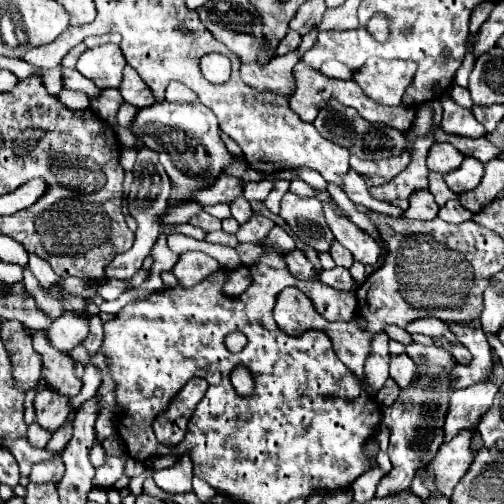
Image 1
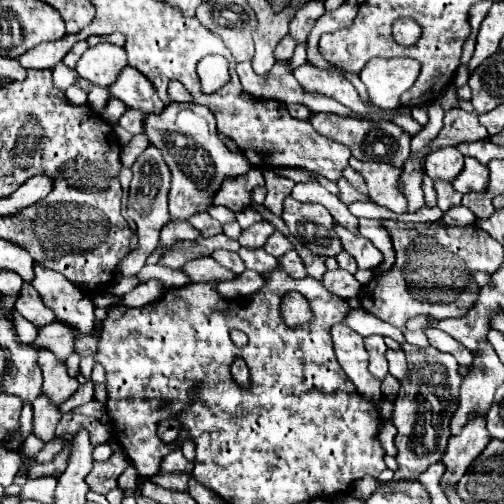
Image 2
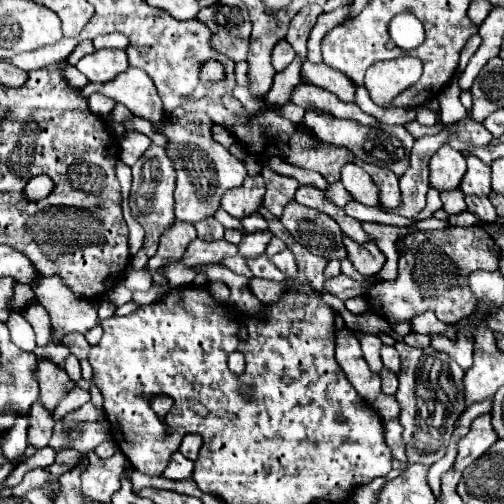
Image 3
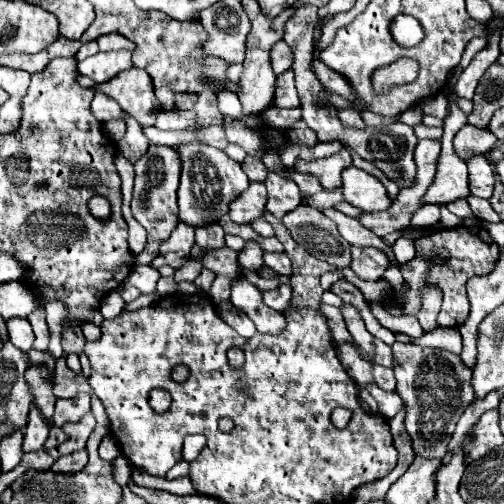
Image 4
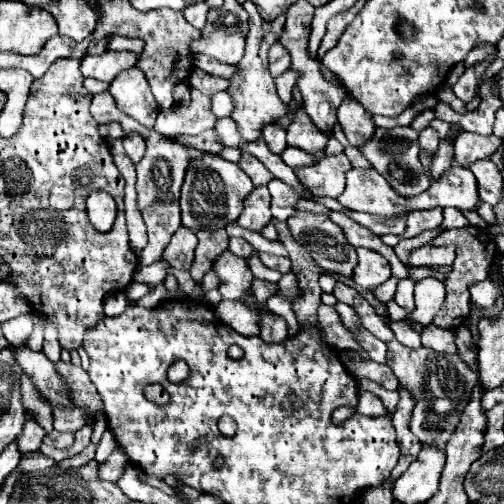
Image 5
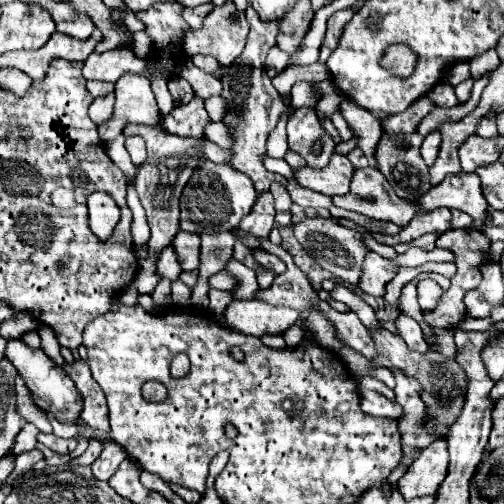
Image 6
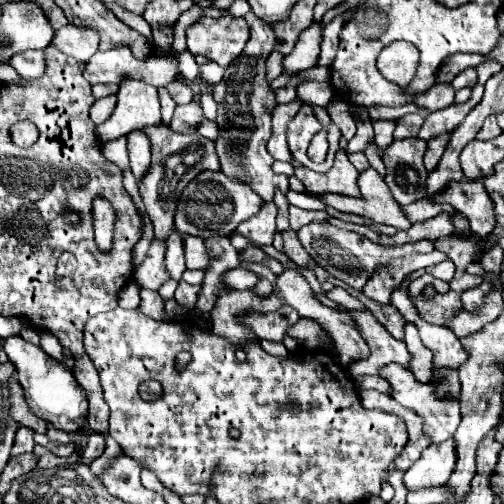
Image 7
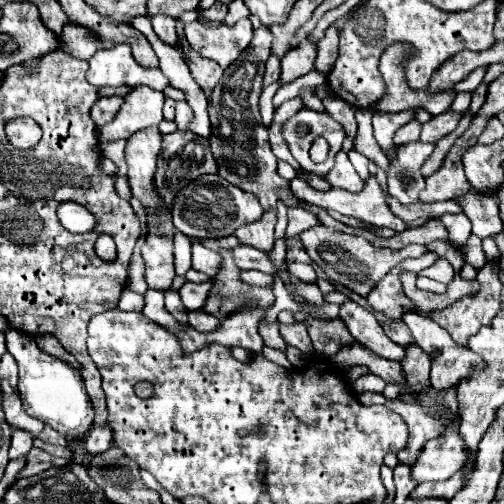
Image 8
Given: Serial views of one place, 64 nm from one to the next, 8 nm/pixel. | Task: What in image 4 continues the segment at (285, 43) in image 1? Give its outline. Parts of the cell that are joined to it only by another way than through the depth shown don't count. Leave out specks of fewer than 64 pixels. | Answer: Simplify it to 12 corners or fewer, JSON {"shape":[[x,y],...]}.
{"shape":[[280,40],[272,46],[272,68],[280,74],[292,66],[292,50]]}

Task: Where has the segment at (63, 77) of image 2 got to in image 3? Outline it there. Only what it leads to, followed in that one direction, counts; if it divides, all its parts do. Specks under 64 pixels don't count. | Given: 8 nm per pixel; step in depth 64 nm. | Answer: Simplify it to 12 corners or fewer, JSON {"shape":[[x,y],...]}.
{"shape":[[64,66],[64,82],[74,88],[88,84],[74,66]]}

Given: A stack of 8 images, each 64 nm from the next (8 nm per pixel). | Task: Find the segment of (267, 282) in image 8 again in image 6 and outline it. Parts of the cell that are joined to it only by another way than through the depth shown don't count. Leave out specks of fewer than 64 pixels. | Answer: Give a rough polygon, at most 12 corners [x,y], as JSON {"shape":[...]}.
{"shape":[[226,270],[210,276],[210,288],[232,290],[234,278]]}

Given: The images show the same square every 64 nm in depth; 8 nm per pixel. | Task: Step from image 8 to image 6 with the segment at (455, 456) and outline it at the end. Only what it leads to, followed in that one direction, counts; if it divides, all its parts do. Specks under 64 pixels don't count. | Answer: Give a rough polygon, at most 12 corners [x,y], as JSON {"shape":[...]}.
{"shape":[[444,440],[432,442],[398,480],[406,502],[436,494],[448,468]]}

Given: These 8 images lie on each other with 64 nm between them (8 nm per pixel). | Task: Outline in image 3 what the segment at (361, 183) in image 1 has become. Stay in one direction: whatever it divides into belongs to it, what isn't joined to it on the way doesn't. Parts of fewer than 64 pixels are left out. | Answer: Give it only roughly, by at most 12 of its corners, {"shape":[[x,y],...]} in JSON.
{"shape":[[340,180],[330,184],[326,194],[334,204],[346,206],[352,194]]}

